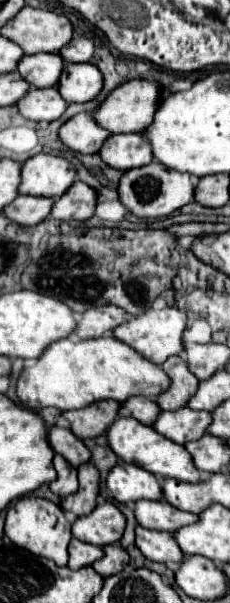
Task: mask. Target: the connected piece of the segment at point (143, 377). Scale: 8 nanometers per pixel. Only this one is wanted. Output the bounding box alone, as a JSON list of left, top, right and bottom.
[16,336,170,410]

